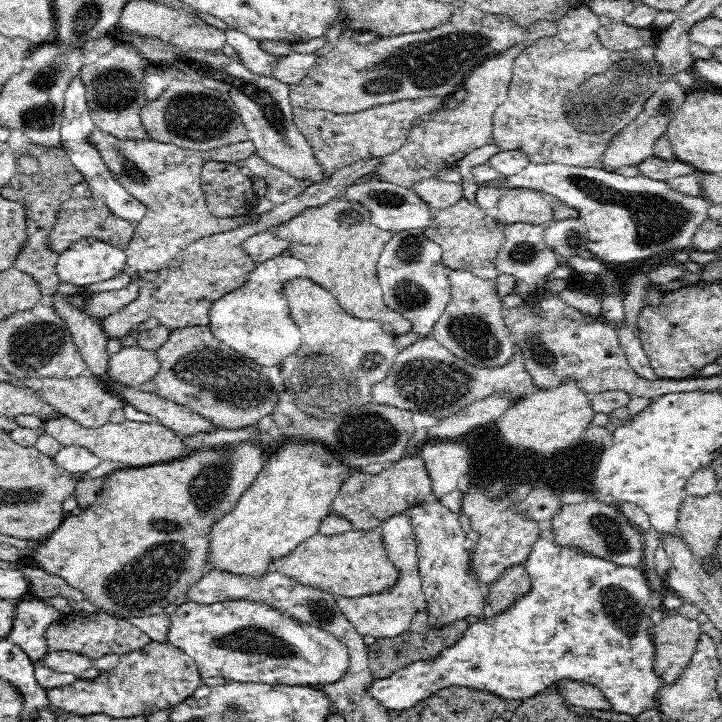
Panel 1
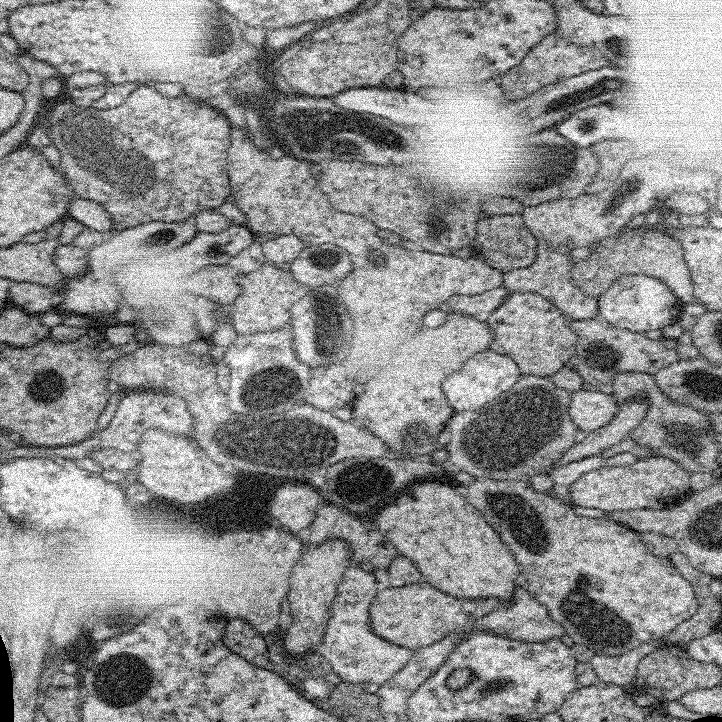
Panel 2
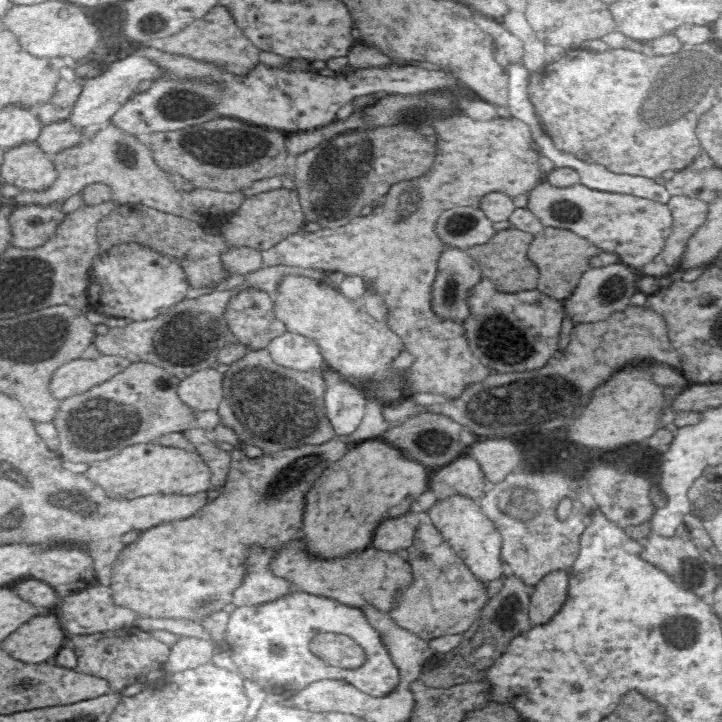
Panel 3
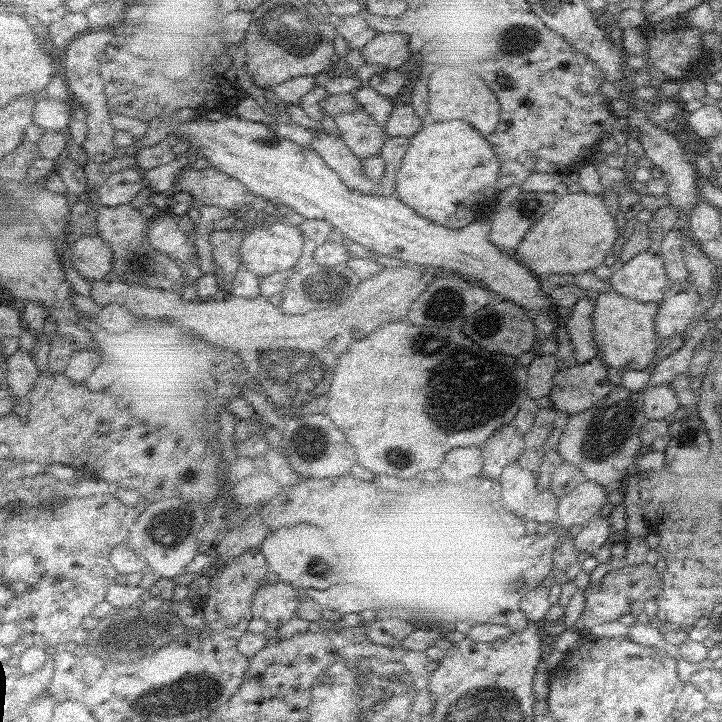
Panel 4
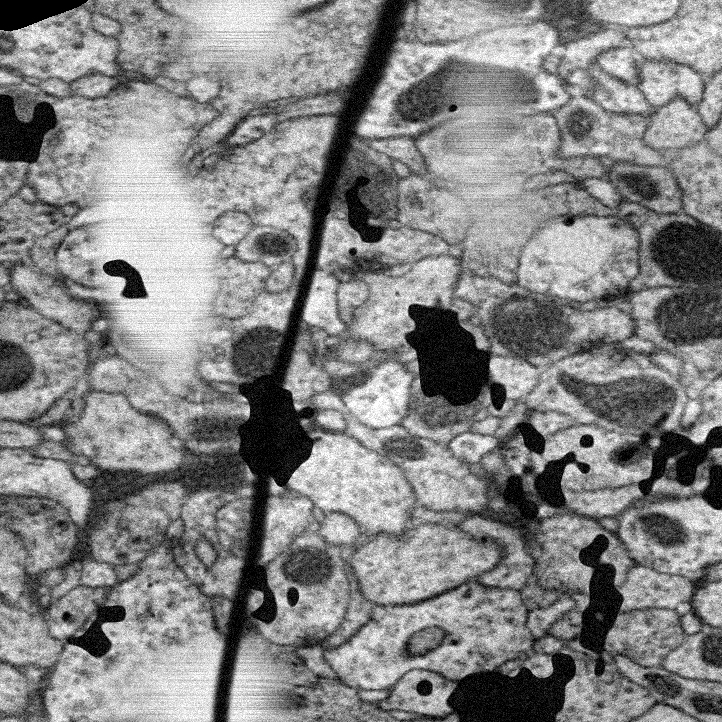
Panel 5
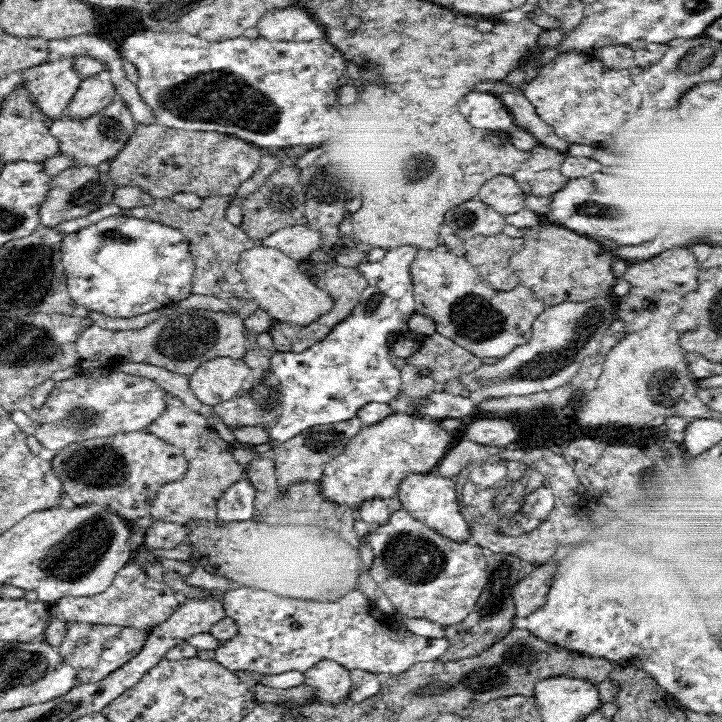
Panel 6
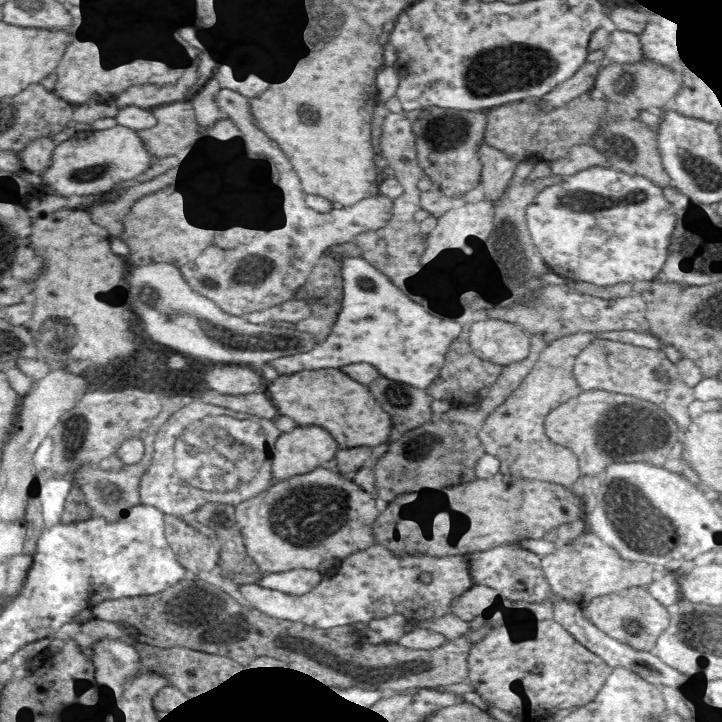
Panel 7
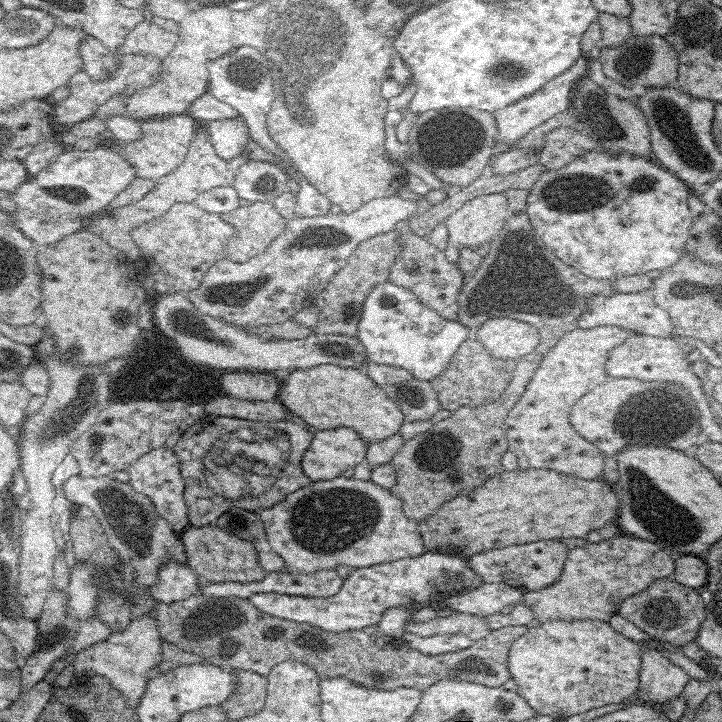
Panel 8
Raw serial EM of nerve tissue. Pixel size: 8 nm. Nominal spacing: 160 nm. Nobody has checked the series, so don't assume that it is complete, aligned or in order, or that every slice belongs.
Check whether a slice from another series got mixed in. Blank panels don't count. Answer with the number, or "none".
4

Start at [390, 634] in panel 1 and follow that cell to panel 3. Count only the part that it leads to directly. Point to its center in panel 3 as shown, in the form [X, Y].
[446, 598]

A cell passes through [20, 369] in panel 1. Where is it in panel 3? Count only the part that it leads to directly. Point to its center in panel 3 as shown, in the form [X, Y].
[79, 376]

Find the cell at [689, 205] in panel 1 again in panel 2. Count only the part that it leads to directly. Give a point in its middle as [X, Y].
[95, 295]

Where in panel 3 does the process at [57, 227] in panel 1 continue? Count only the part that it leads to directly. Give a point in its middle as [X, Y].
[200, 254]

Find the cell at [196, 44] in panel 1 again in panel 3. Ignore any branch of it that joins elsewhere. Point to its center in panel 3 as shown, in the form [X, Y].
[215, 39]

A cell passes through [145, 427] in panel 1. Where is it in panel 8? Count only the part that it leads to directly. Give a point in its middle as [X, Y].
[621, 413]

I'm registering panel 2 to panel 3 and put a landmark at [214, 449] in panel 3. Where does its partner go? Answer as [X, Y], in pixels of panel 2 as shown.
[578, 466]

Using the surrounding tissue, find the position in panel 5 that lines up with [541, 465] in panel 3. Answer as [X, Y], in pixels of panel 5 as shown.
[220, 494]

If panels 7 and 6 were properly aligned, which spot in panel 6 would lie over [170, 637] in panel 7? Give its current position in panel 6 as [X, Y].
[545, 680]

